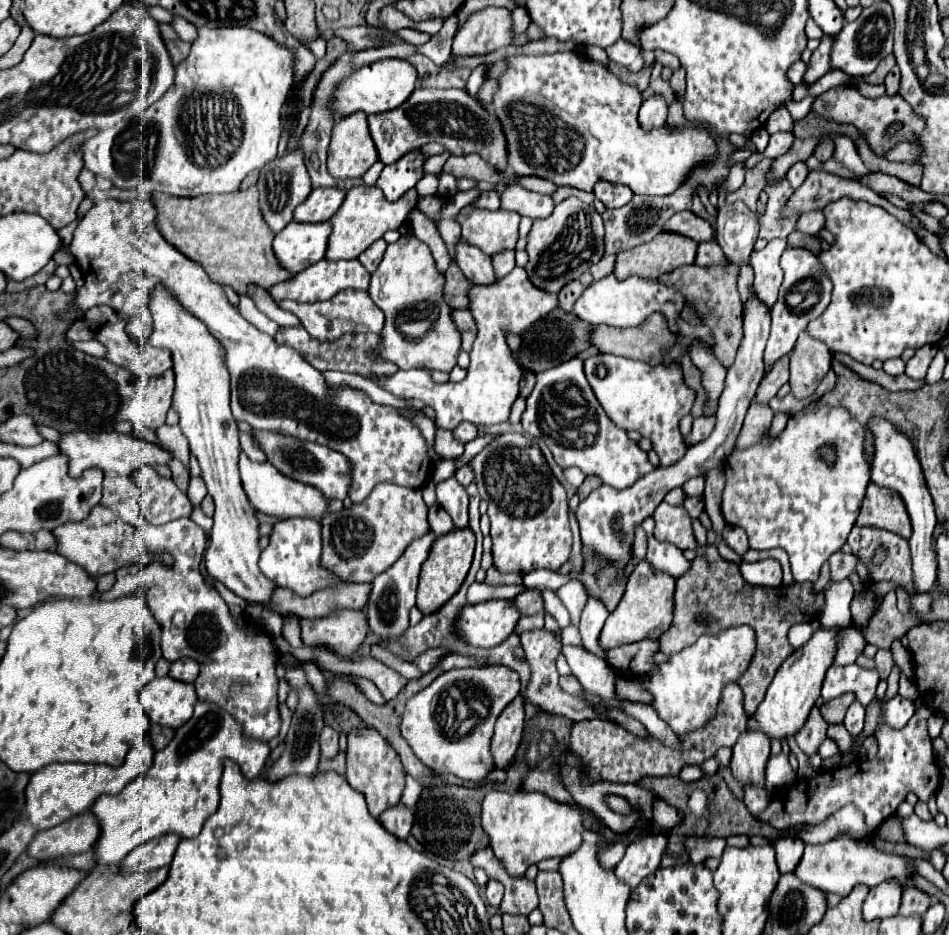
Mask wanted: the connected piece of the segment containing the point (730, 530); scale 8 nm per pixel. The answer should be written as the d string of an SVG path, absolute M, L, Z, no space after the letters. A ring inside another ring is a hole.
M726 526L722 532L722 540L740 556L744 556L744 552L748 550L748 536L738 526Z

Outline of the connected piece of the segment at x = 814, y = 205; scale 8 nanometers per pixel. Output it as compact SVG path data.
M822 168L810 170L806 182L804 182L804 184L794 192L794 196L788 200L784 212L786 212L786 214L802 214L802 212L810 212L810 210L822 210L826 204L830 204L830 202L834 202L834 200L838 200L838 198L842 198L842 196L850 196L850 198L854 198L854 200L866 200L866 202L870 202L870 204L878 204L878 206L886 208L890 214L896 216L898 220L913 231L923 228L923 225L913 214L909 211L892 206L888 200L884 200L882 196L878 196L874 190L870 190L870 188L858 184L856 180L846 180L846 178L836 176L836 174L830 174L830 172L822 170Z

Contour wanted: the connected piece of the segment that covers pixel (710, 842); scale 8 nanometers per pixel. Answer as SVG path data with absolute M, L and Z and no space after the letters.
M688 836L684 840L684 846L688 850L688 856L694 864L704 862L706 858L720 858L724 852L724 838L694 838Z

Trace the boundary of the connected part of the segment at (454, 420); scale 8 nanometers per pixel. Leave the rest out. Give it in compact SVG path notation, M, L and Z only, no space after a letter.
M514 268L506 278L492 284L492 292L484 292L480 286L472 286L468 290L472 318L476 318L476 340L470 350L472 362L468 374L462 382L446 382L436 384L426 370L400 370L390 378L378 380L378 386L390 390L394 396L424 400L436 412L436 422L440 428L454 430L460 422L472 422L476 426L492 426L506 422L510 416L510 406L518 398L518 382L522 378L522 370L518 370L516 362L512 362L510 348L504 338L504 330L514 334L522 334L534 322L544 318L550 310L558 306L556 294L538 290L528 282L524 268Z

